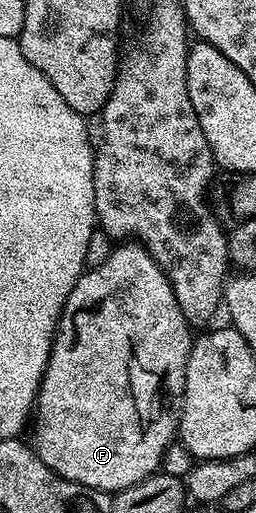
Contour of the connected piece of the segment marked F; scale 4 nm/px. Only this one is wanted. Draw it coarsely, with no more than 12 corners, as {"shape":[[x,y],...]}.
{"shape":[[137,242],[72,286],[32,409],[60,478],[175,443],[192,326]]}

